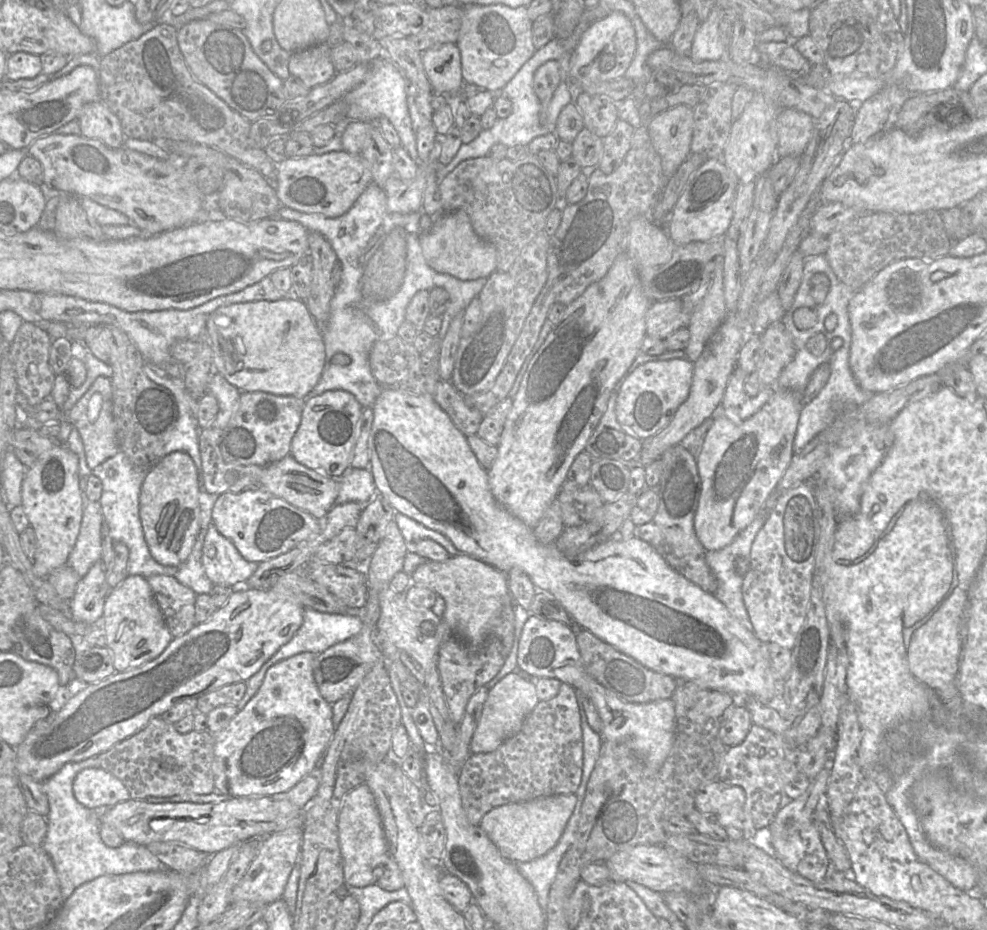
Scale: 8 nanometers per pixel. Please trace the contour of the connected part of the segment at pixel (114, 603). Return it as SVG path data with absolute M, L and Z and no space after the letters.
M128 575L109 591L101 619L107 648L112 652L117 672L139 667L157 658L174 638L165 624L147 578L140 575Z

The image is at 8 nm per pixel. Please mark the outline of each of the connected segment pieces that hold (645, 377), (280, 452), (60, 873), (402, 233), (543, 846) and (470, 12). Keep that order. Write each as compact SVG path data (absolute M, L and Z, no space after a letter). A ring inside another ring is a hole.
M687 359L650 361L630 369L618 383L615 413L621 426L639 439L656 435L689 396L694 365Z
M265 392L242 393L237 410L220 438L220 453L224 460L238 465L265 467L288 456L305 400Z
M93 757L80 762L69 762L42 782L50 809L47 816L44 816L48 822L48 831L41 847L51 858L56 870L62 902L69 898L80 885L104 875L169 870L143 845L125 842L118 848L111 848L104 844L100 837L99 812L83 806L73 794L73 781L76 775L85 768L98 768L97 765L97 760Z
M371 183L353 206L339 217L304 213L288 207L281 207L273 217L297 221L309 232L323 235L336 252L342 267L340 282L330 302L330 314L323 330L325 366L310 395L343 390L352 394L363 408L371 408L381 392L381 385L373 377L369 365L371 348L378 341L397 336L411 299L422 290L442 287L448 292L448 306L441 315L441 328L435 337L441 341L454 317L463 312L473 298L478 298L487 282L486 277L460 280L437 272L427 264L420 244L422 214L421 210L405 214L389 211L384 188ZM337 353L348 356L349 364L331 363L333 355Z
M575 793L510 803L487 812L481 819L479 827L506 859L513 862L528 862L543 856L557 844L576 803Z
M504 4L461 6L462 25L456 44L460 50L463 81L491 92L500 92L536 51L527 7L511 8Z

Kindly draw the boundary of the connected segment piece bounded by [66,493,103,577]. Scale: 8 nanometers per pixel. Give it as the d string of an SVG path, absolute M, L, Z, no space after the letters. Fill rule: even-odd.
M82 493L83 516L76 543L66 565L83 577L101 559L103 515L99 501L90 501Z

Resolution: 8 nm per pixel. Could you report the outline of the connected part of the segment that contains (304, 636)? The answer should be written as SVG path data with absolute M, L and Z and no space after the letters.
M304 607L303 611L303 622L300 628L296 631L290 641L281 646L275 654L273 654L256 672L251 676L246 682L246 691L243 698L236 705L238 710L242 709L247 702L256 694L259 690L265 673L267 670L277 662L290 658L292 656L298 655L303 652L311 652L314 654L319 654L329 647L336 645L340 642L346 641L356 635L358 635L364 628L364 623L355 615L349 614L331 614L320 612L309 607Z

